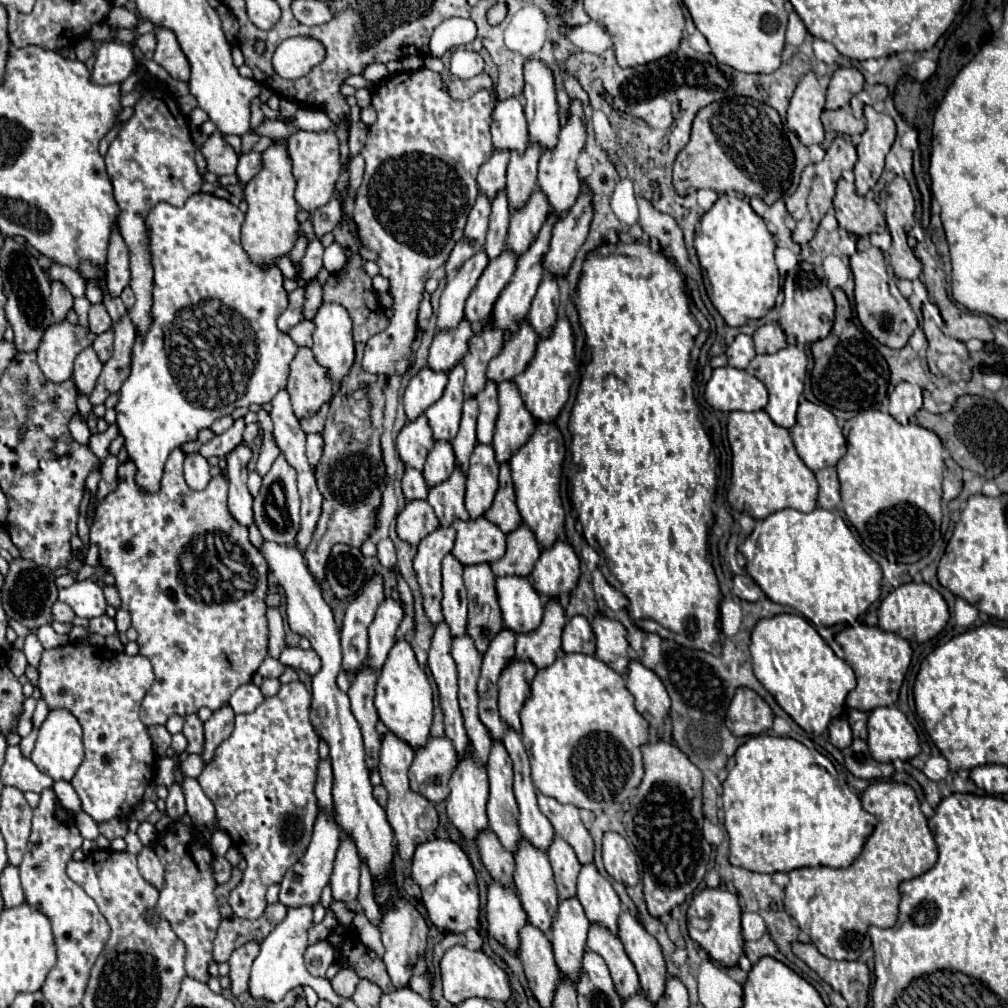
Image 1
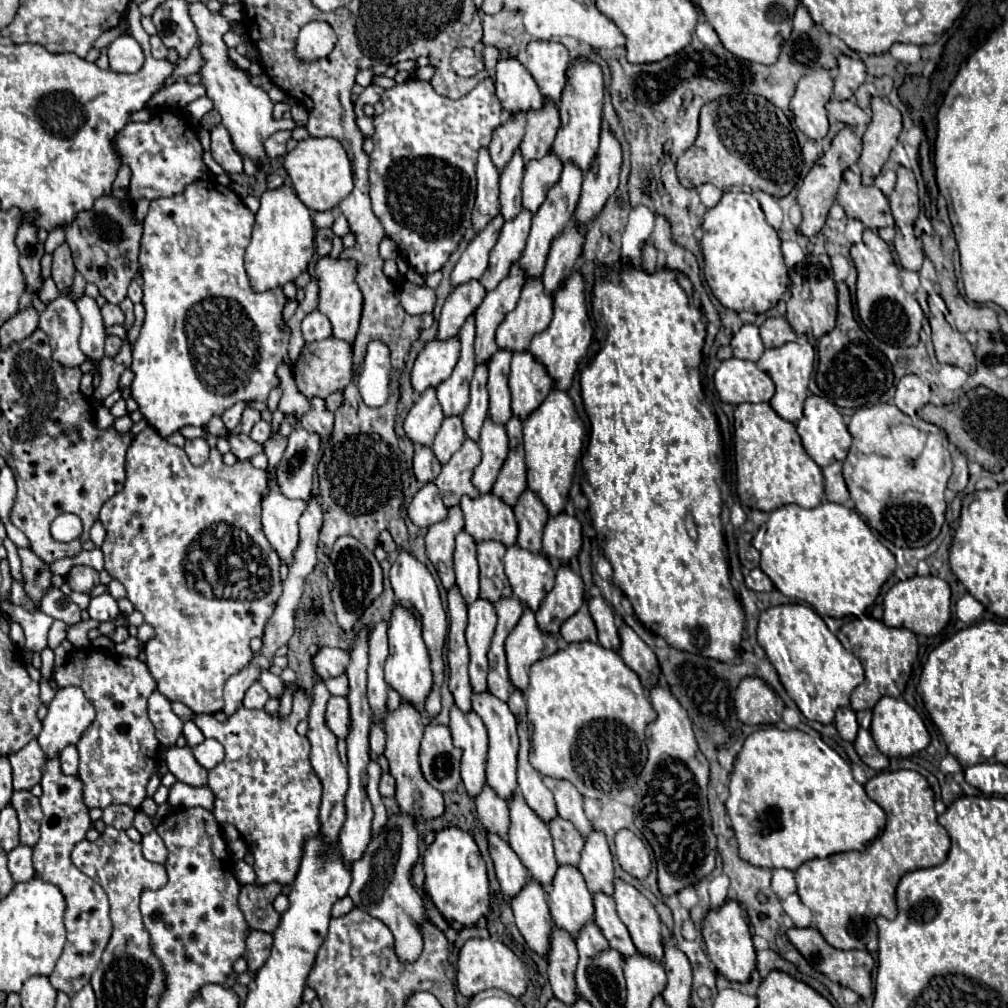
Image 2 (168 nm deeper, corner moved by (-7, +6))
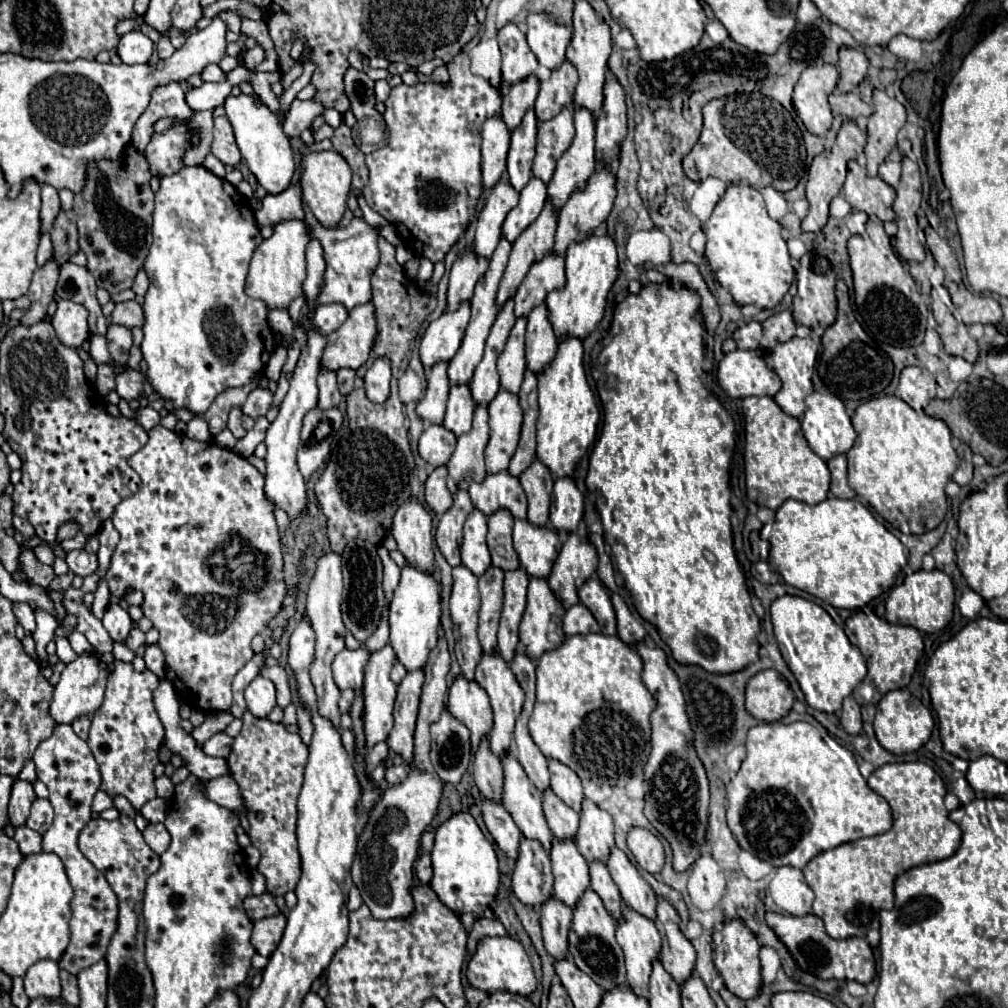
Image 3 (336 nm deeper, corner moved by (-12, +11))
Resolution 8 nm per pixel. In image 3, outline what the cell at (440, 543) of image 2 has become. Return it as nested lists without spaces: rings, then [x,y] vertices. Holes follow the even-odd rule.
[[[459,489],[453,495],[453,505],[441,515],[439,525],[435,529],[437,547],[441,549],[443,557],[449,561],[451,567],[461,563],[459,551],[461,551],[461,541],[463,541],[463,523],[473,509],[475,507],[469,499],[469,493]]]

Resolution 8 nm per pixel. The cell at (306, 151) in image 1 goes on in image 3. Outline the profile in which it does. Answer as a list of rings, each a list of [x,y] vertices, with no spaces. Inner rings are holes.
[[[319,151],[307,153],[301,159],[301,187],[303,187],[303,201],[311,209],[313,217],[327,229],[333,229],[347,209],[347,197],[351,191],[351,169],[347,161],[335,151]]]

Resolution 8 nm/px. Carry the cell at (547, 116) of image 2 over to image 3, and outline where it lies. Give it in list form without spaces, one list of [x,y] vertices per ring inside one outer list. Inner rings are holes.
[[[563,61],[557,69],[551,71],[547,81],[541,81],[539,95],[535,101],[537,121],[547,121],[561,109],[561,105],[573,101],[573,93],[577,87],[577,69],[571,61]]]

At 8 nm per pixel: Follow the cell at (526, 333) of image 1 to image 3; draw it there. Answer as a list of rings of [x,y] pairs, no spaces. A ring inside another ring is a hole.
[[[549,251],[543,259],[535,261],[529,269],[529,273],[525,275],[523,283],[519,285],[517,293],[515,293],[515,315],[517,317],[523,317],[523,315],[529,315],[531,309],[535,305],[541,305],[547,297],[547,293],[551,293],[553,289],[559,289],[561,285],[565,285],[565,257]]]

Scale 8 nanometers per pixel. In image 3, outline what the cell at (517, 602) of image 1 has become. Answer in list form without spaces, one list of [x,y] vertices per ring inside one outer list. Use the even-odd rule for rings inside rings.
[[[515,519],[513,545],[521,567],[531,577],[549,577],[549,569],[561,549],[561,535],[549,525],[533,525],[527,519]]]

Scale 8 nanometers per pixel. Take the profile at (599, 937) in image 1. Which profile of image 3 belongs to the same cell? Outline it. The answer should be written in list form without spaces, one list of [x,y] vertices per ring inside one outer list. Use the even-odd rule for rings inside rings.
[[[591,861],[589,863],[589,877],[591,877],[591,889],[605,901],[605,907],[617,921],[617,909],[621,909],[621,893],[617,885],[613,883],[607,865],[603,861]]]

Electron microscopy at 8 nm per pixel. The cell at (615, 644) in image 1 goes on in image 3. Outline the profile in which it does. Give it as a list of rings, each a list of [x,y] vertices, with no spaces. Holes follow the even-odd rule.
[[[591,577],[579,587],[577,593],[581,603],[593,613],[593,617],[597,617],[601,633],[617,635],[617,619],[615,619],[613,603],[609,599],[609,593],[601,585],[601,581],[597,577]]]

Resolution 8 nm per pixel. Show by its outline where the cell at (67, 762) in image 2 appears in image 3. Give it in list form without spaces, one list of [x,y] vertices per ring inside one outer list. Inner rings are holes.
[[[85,715],[85,717],[77,717],[77,721],[73,721],[73,731],[85,739],[89,735],[89,727],[91,727],[91,719]]]

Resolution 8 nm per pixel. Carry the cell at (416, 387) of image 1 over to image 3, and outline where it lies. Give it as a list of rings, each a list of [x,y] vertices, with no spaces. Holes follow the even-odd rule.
[[[463,301],[455,311],[445,309],[443,315],[429,323],[423,333],[419,355],[425,371],[429,371],[437,361],[449,361],[463,339],[465,325],[469,323],[469,301]]]

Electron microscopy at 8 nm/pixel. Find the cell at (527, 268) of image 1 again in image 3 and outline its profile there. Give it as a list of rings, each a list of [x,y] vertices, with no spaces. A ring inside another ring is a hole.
[[[575,107],[575,139],[571,147],[557,159],[557,169],[547,185],[549,199],[555,209],[561,209],[573,189],[581,189],[581,181],[593,173],[595,163],[595,119],[585,107]]]

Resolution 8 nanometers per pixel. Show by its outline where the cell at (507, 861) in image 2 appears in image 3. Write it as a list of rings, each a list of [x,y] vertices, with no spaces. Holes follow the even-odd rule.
[[[483,799],[481,809],[483,809],[485,825],[493,835],[495,843],[499,845],[499,849],[505,851],[509,859],[517,857],[517,841],[521,839],[521,831],[511,819],[509,811],[503,807],[501,801],[491,801],[491,799]]]

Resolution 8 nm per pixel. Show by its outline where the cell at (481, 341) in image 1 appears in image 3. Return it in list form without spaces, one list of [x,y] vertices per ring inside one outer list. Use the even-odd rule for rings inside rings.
[[[547,199],[541,215],[513,241],[509,263],[497,293],[499,307],[503,307],[505,301],[515,295],[517,287],[525,279],[525,273],[529,271],[529,265],[545,257],[545,253],[553,249],[555,231],[557,231],[557,211],[551,205],[551,199]]]

